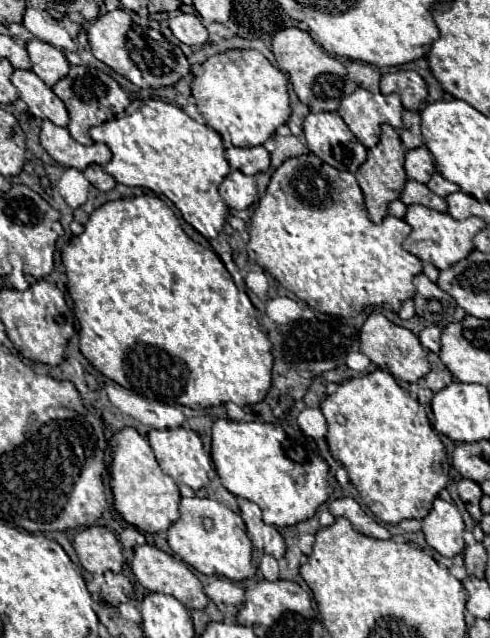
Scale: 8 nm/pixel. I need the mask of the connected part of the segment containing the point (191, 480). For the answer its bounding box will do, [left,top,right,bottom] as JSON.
[149,428,211,490]

